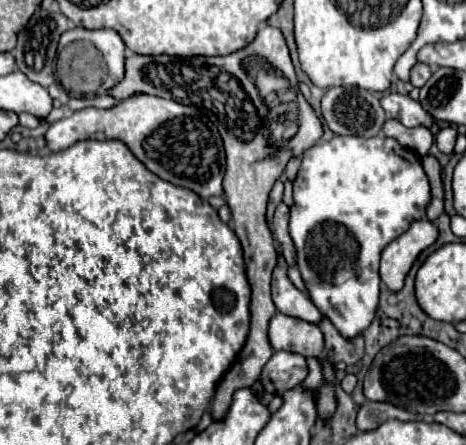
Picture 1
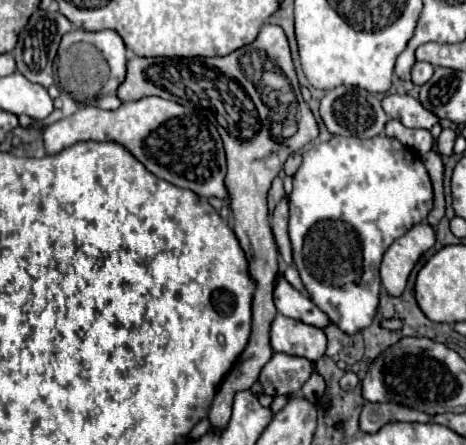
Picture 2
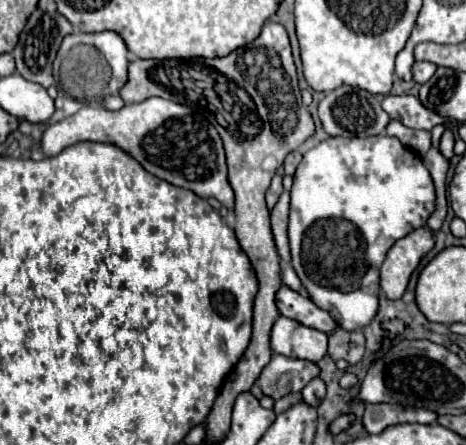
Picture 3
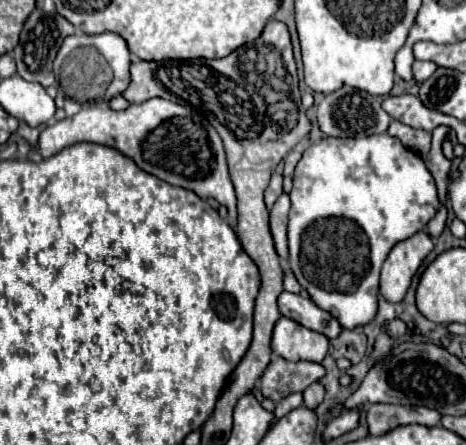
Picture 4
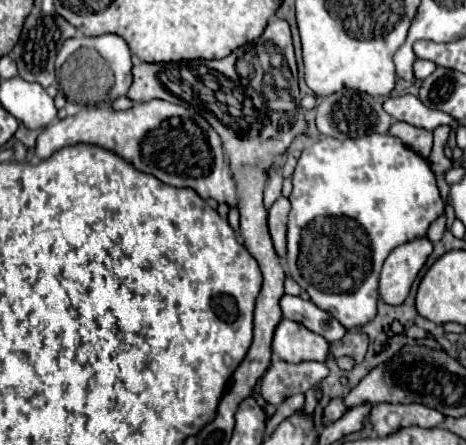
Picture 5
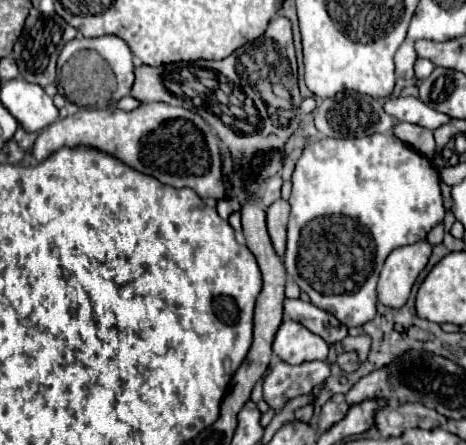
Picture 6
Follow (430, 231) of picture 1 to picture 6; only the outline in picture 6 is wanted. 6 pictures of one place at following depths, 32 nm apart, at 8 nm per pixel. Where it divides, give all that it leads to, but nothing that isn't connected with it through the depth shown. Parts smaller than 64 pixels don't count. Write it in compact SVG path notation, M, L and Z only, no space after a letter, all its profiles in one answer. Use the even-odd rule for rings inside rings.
M424 240L420 244L396 248L384 264L384 270L378 280L378 302L388 308L402 308L408 298L410 290L426 268L430 258L432 246Z

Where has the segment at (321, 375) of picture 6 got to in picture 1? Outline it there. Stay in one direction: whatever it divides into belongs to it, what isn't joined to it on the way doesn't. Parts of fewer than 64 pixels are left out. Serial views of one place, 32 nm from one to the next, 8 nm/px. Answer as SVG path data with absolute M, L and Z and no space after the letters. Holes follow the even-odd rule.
M274 352L266 362L260 382L266 392L282 394L294 388L300 388L308 376L308 364L304 356L290 352Z

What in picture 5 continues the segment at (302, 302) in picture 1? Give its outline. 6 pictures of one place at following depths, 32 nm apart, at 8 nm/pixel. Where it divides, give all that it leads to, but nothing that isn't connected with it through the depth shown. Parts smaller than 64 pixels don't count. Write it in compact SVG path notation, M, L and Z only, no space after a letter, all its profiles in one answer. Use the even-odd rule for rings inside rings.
M282 296L280 300L284 318L290 318L308 330L320 334L328 342L342 340L346 334L346 328L328 312L314 306L310 300L302 300L300 296Z

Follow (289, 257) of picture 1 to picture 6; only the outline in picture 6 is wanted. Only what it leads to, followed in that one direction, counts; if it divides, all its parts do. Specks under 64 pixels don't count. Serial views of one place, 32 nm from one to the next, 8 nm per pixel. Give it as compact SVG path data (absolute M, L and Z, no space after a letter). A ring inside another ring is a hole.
M276 200L268 210L266 210L266 224L268 224L268 234L272 240L272 246L278 256L284 256L286 250L286 224L288 224L288 214L290 214L290 204L286 200Z

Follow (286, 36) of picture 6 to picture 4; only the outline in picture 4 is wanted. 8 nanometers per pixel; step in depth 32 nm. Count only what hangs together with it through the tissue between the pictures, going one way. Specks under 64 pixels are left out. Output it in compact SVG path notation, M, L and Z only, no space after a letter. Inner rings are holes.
M268 20L268 23L260 36L262 44L270 44L274 48L278 48L282 52L282 62L286 64L290 74L296 74L296 62L294 62L294 54L292 54L292 42L290 42L290 32L288 26L280 20Z

